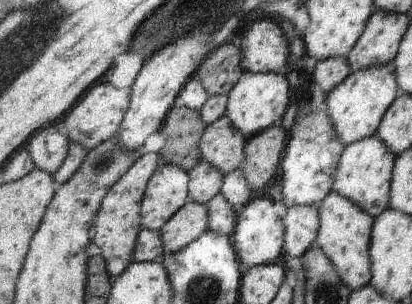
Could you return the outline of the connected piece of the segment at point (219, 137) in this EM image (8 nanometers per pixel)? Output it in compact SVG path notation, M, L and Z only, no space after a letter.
M228 115L206 126L200 148L204 159L216 165L224 175L243 165L247 136L232 124Z

